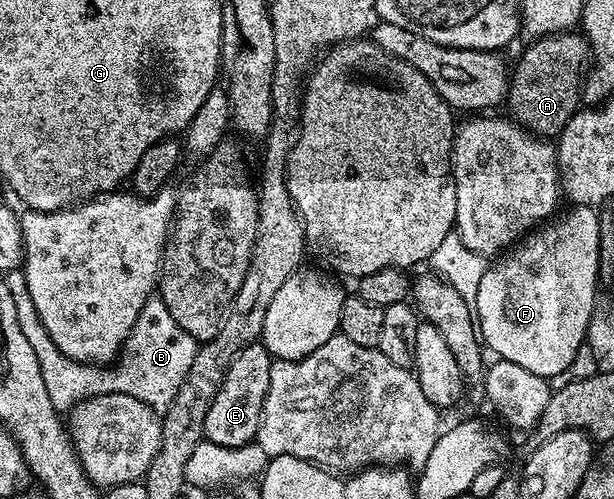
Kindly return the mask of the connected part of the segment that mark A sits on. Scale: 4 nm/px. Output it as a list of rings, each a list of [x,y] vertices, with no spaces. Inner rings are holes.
[[[579,32],[553,33],[551,37],[541,37],[533,40],[532,45],[516,61],[516,69],[511,70],[508,84],[506,106],[511,120],[521,125],[528,132],[545,139],[559,138],[560,132],[570,123],[582,105],[582,86],[586,80],[586,70],[590,65],[590,46]]]

